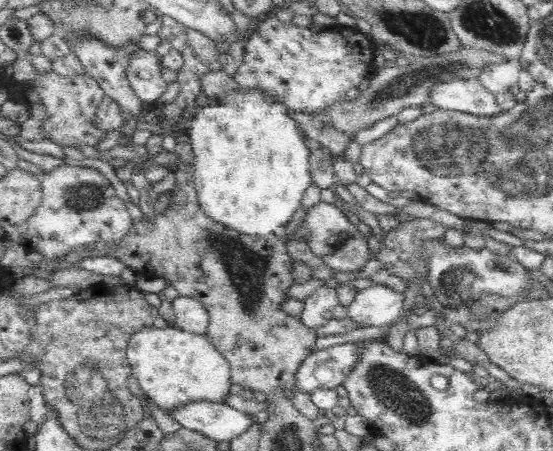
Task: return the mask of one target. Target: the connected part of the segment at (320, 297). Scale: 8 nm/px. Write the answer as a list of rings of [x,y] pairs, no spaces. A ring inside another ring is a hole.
[[[324,285],[306,298],[301,319],[313,329],[324,326],[334,318],[334,310],[338,305],[336,290]]]

